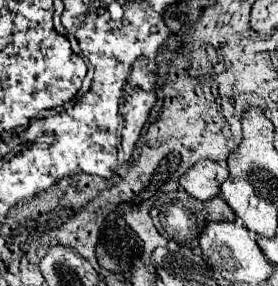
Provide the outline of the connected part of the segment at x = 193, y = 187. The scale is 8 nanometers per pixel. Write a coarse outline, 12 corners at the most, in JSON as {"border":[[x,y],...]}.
{"border":[[199,162],[179,184],[197,200],[219,194],[229,172],[219,162]]}

